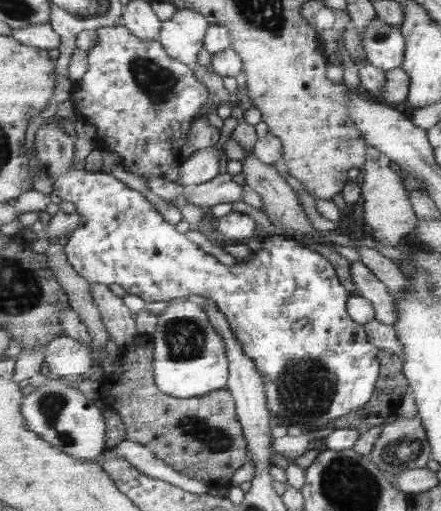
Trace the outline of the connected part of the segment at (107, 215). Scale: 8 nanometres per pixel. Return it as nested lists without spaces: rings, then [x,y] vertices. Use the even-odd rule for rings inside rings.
[[[57,115],[46,118],[46,123],[36,132],[36,140],[34,141],[36,158],[44,164],[46,174],[53,178],[52,192],[57,195],[60,200],[65,202],[72,202],[76,207],[76,212],[80,214],[81,224],[71,233],[64,249],[68,256],[68,261],[74,267],[78,274],[85,278],[91,284],[119,284],[125,288],[128,294],[133,294],[143,298],[147,303],[151,302],[168,302],[171,299],[177,300],[181,297],[188,297],[189,295],[197,295],[201,297],[211,298],[213,302],[217,302],[219,309],[227,316],[231,331],[235,335],[235,339],[243,345],[243,351],[253,362],[255,362],[258,371],[261,373],[263,384],[265,385],[265,394],[267,395],[267,405],[269,411],[273,413],[275,418],[283,419],[284,426],[303,426],[303,428],[326,428],[331,426],[337,418],[343,419],[347,414],[358,414],[365,404],[369,403],[373,396],[373,391],[376,389],[377,381],[379,380],[379,355],[380,351],[377,346],[373,346],[369,342],[367,332],[363,325],[353,321],[349,317],[348,302],[351,294],[345,286],[341,284],[339,275],[337,275],[337,268],[333,263],[323,254],[309,247],[303,245],[296,237],[273,235],[268,236],[261,244],[261,248],[253,254],[252,258],[245,262],[237,262],[233,266],[225,266],[221,264],[215,256],[208,254],[205,250],[201,250],[195,242],[191,242],[187,238],[187,234],[179,232],[175,224],[169,224],[161,214],[155,209],[153,203],[149,202],[142,192],[133,190],[128,184],[122,180],[115,178],[113,174],[96,174],[89,172],[83,164],[75,162],[75,139],[71,129],[75,121],[65,120]]]

